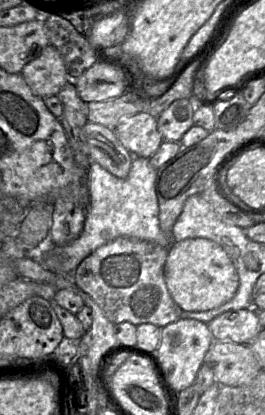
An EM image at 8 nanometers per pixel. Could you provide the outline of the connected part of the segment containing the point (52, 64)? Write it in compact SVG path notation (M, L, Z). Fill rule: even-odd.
M51 44L43 48L37 58L23 67L21 75L32 92L41 98L57 95L71 80L62 55Z

